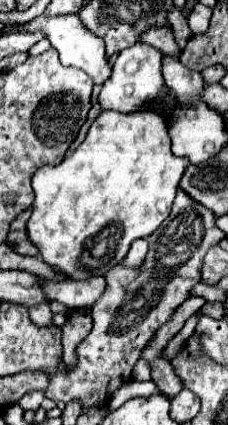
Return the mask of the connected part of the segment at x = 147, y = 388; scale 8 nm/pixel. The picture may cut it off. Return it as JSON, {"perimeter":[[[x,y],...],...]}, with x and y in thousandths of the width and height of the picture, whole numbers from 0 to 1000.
{"perimeter":[[[561,896],[561,901],[544,901],[544,906],[526,906],[509,920],[500,920],[500,929],[491,929],[491,939],[482,939],[482,948],[474,948],[474,958],[482,962],[518,962],[526,953],[544,953],[561,939],[579,939],[579,934],[649,934],[649,929],[667,929],[684,920],[684,901],[675,896]]]}

